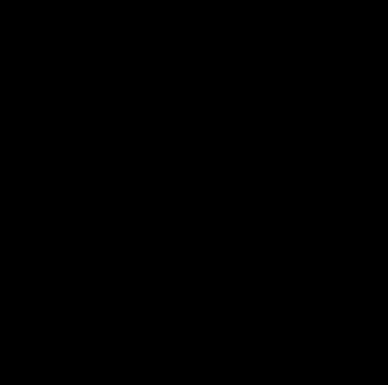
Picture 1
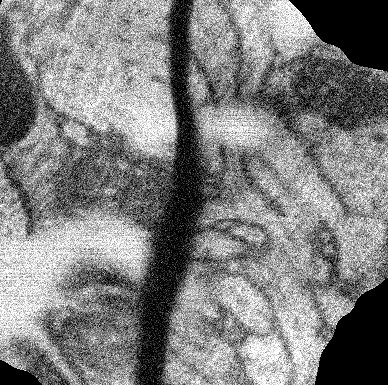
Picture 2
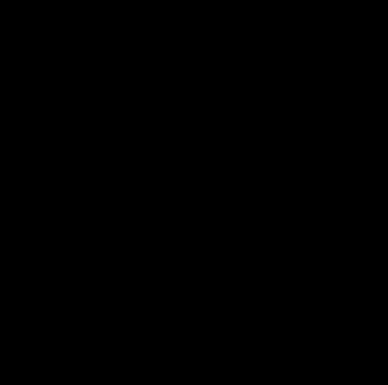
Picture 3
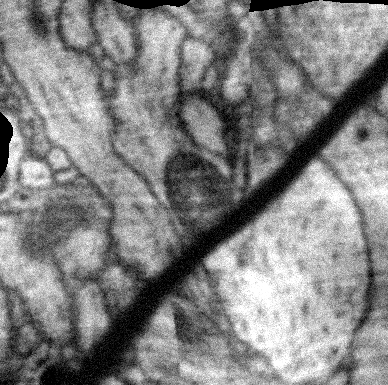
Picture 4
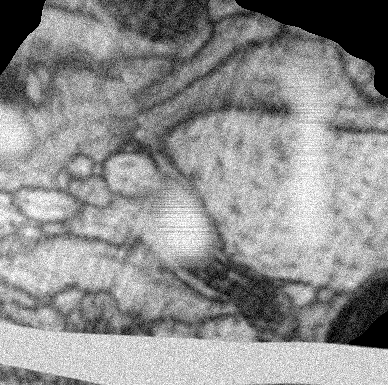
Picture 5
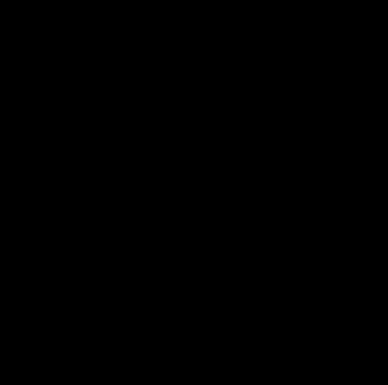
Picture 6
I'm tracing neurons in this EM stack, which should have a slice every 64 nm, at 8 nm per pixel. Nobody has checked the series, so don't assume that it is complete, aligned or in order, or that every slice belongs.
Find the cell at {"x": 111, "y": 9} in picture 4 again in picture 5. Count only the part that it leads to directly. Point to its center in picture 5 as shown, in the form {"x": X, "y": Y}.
{"x": 43, "y": 206}

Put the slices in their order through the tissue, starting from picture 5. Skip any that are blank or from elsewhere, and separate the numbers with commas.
5, 2, 4

